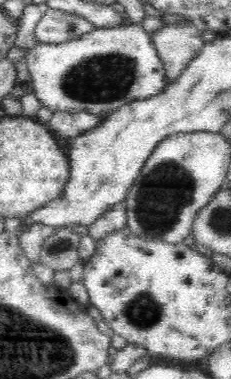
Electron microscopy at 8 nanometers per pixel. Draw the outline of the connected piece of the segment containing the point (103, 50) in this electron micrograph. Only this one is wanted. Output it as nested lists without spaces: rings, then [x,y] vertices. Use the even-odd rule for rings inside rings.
[[[125,16],[124,18],[126,18],[126,21],[120,22],[118,25],[103,28],[92,28],[90,31],[79,35],[77,38],[69,39],[64,43],[37,43],[34,46],[34,49],[28,50],[25,60],[31,76],[33,93],[40,101],[40,104],[44,105],[44,107],[48,108],[52,112],[72,111],[73,113],[78,113],[78,111],[86,111],[94,115],[98,115],[98,113],[111,114],[112,112],[116,111],[116,109],[120,109],[122,105],[128,104],[130,101],[144,99],[150,97],[151,95],[157,94],[158,92],[161,92],[168,84],[170,84],[165,81],[163,71],[161,70],[161,63],[159,62],[154,46],[151,45],[149,33],[141,26],[141,24],[132,23],[132,21],[127,18],[127,16]]]

